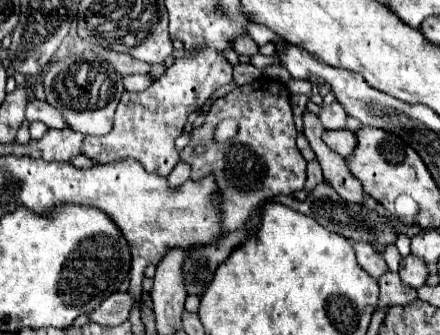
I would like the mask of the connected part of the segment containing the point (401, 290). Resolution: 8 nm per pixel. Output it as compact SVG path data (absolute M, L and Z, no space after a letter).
M386 272L384 276L380 276L378 286L380 286L380 296L378 296L378 306L376 308L382 308L382 306L410 306L418 298L416 290L406 288L400 282L400 276L392 274L392 272Z

